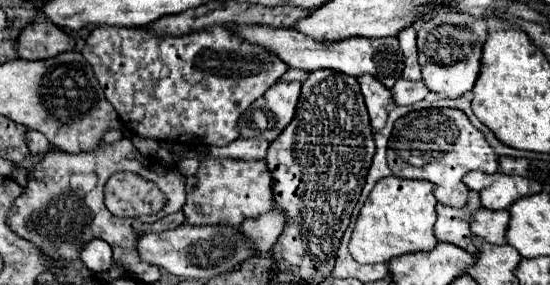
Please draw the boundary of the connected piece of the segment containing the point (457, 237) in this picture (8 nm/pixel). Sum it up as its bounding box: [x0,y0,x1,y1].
[435,191,481,255]

